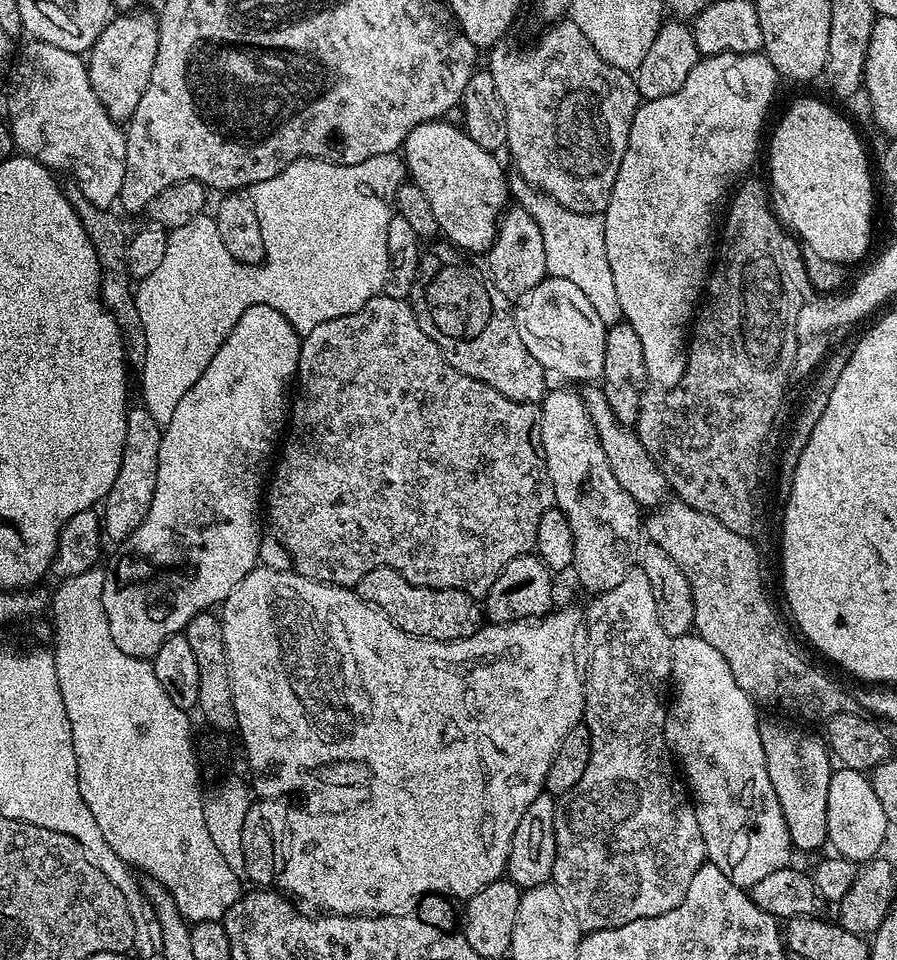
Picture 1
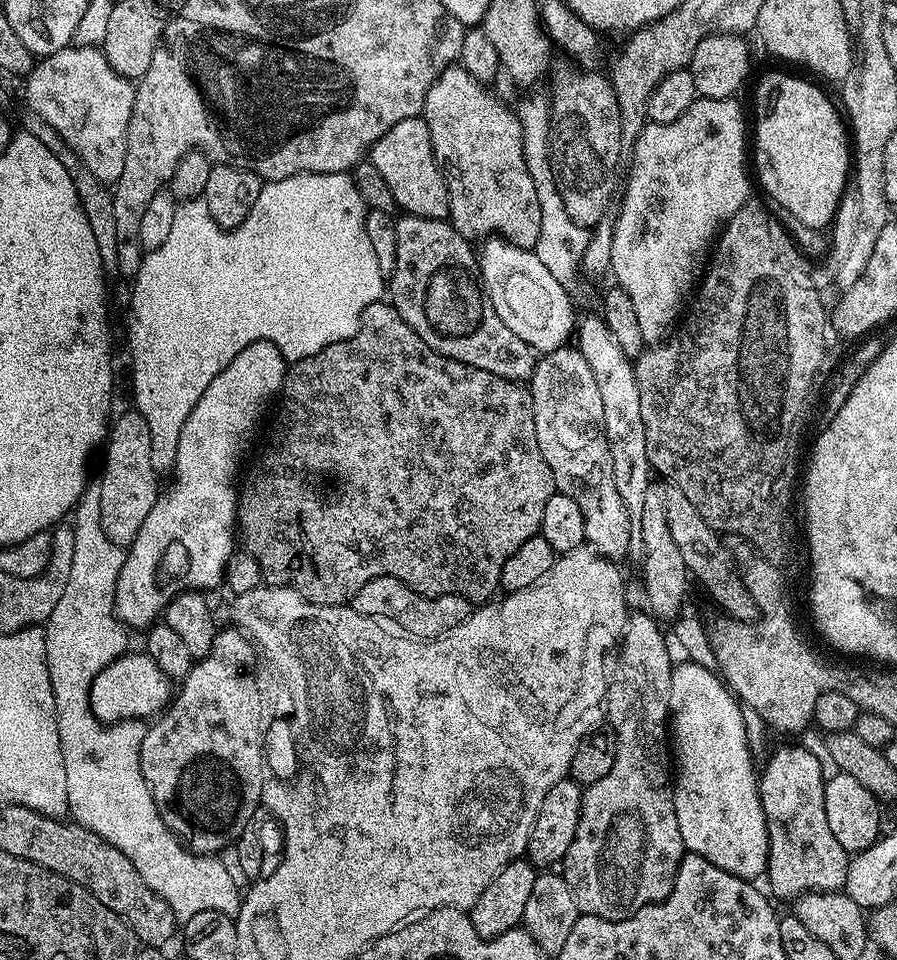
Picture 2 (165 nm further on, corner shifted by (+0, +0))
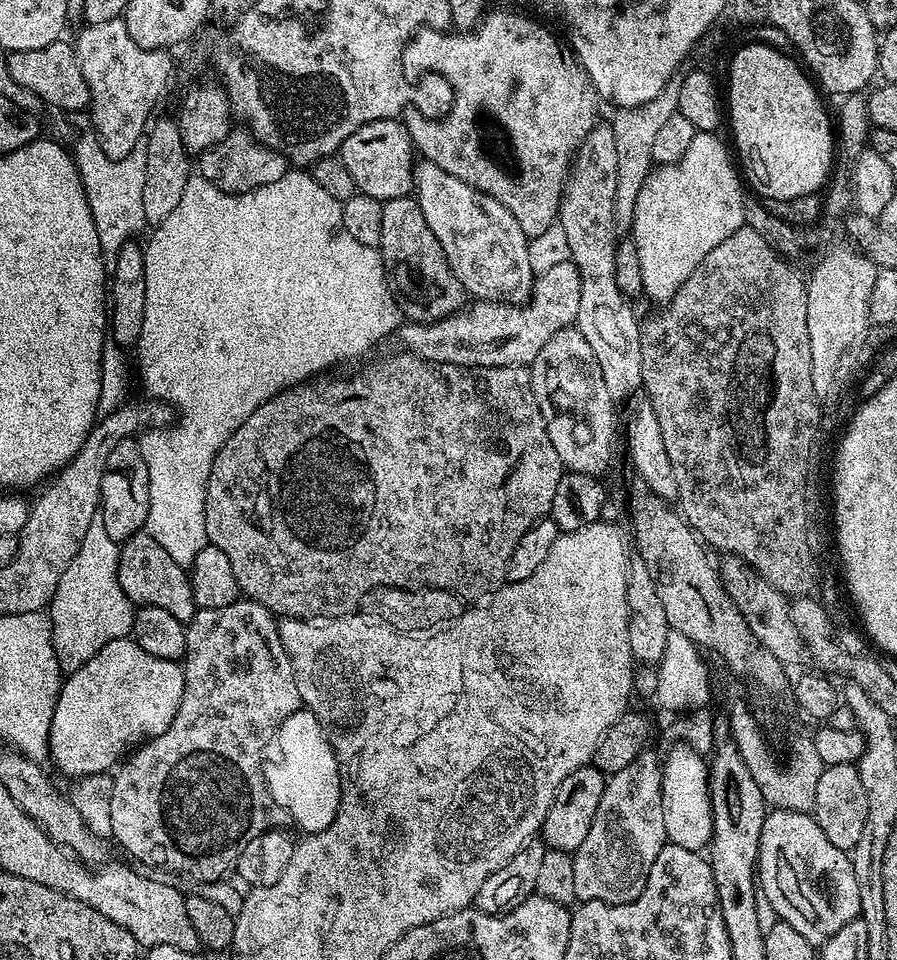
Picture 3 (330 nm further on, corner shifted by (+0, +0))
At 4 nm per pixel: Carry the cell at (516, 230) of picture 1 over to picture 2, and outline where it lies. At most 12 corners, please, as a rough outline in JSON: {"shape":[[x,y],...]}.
{"shape":[[446,69],[422,119],[469,242],[535,249],[542,206],[522,126]]}

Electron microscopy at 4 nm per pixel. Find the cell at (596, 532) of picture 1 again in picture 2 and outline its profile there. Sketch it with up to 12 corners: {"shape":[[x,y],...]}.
{"shape":[[579,347],[543,353],[530,391],[555,491],[586,541],[627,557],[598,382]]}

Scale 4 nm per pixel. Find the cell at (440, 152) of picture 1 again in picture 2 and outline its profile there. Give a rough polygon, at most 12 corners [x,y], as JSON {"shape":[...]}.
{"shape":[[420,116],[370,159],[401,213],[442,220],[448,187]]}

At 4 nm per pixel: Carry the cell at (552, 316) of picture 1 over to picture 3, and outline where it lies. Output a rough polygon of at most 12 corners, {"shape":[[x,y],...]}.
{"shape":[[425,159],[412,187],[469,297],[530,300],[529,237]]}

